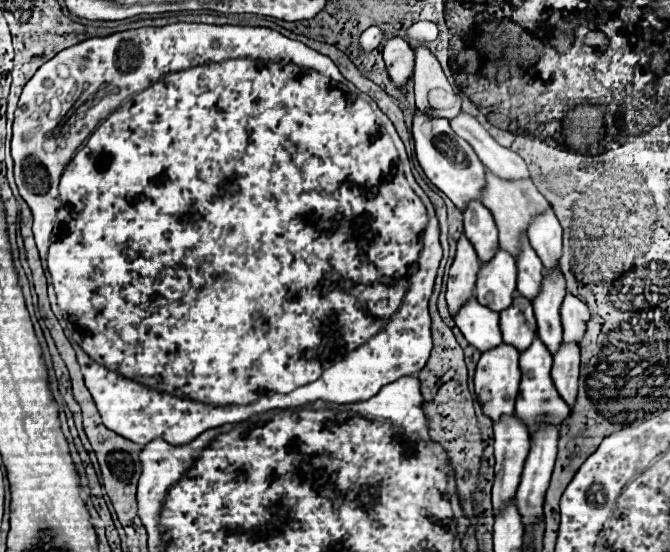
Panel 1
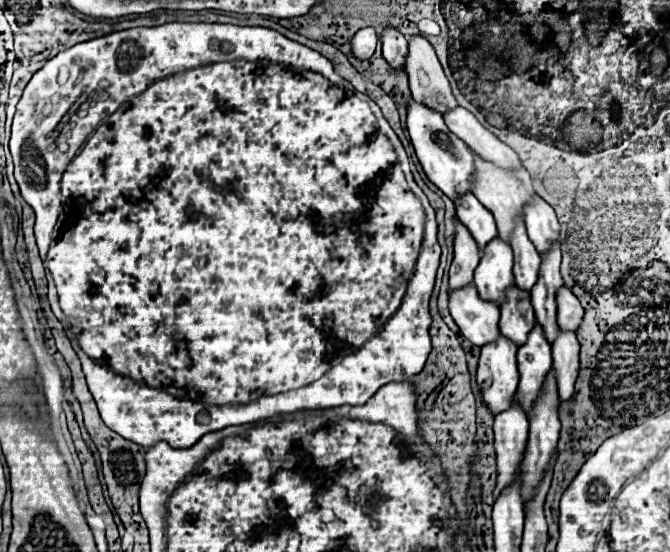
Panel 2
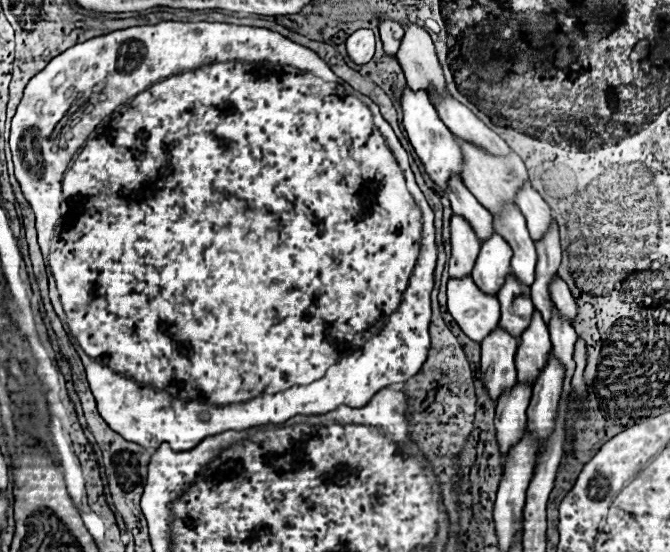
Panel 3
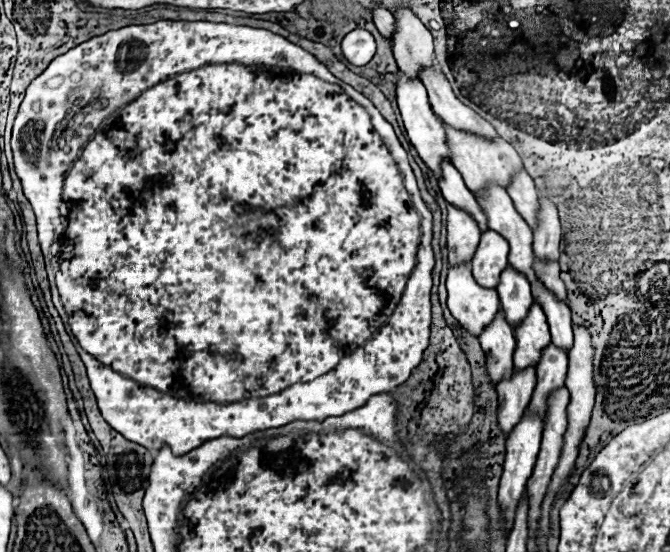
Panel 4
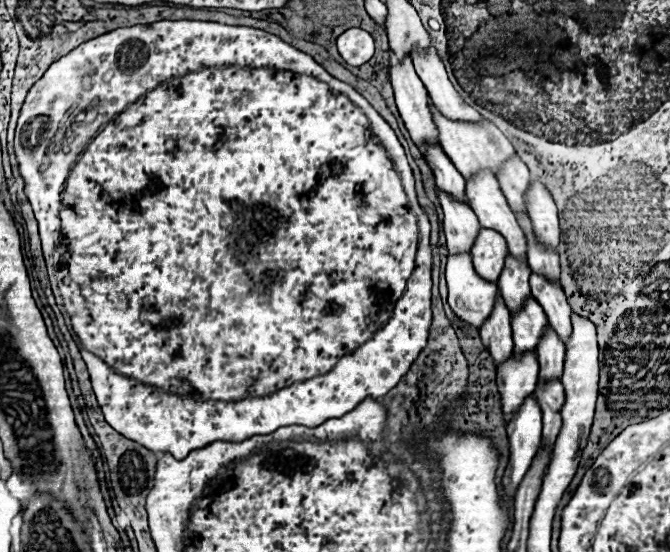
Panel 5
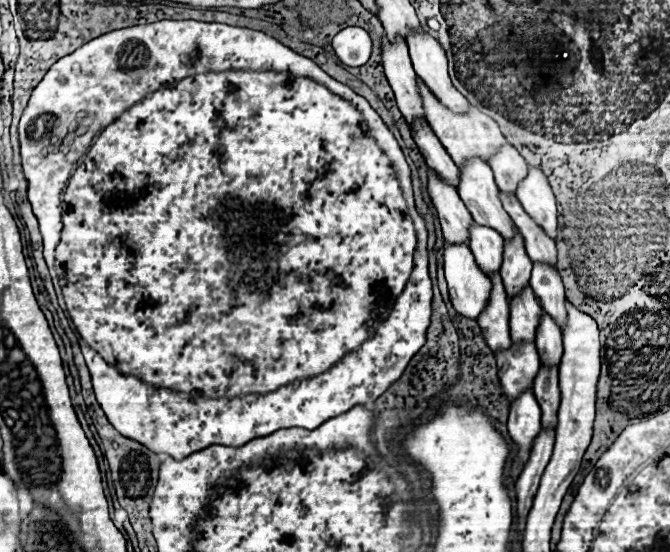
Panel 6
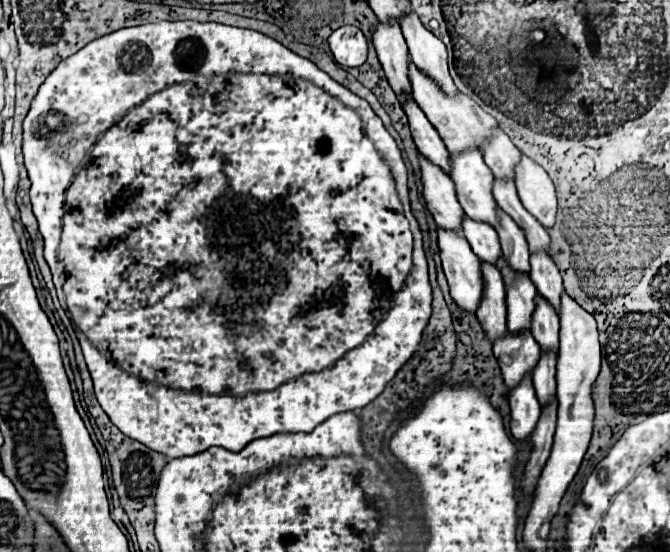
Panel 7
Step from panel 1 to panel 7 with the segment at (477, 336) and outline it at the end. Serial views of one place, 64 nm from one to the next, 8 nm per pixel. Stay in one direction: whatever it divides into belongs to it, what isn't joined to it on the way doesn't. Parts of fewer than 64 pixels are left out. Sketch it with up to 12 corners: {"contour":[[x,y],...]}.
{"contour":[[436,228],[450,296],[476,312],[482,298],[478,256],[454,230]]}

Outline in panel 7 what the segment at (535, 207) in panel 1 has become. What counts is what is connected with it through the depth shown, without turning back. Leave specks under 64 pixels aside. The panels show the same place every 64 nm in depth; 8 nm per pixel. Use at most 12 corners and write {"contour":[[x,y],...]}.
{"contour":[[408,62],[414,100],[450,152],[480,148],[498,124]]}

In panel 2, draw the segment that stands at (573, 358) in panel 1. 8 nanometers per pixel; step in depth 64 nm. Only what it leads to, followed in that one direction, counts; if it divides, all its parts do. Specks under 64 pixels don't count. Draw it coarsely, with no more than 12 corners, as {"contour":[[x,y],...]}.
{"contour":[[558,330],[552,344],[558,394],[568,400],[578,376],[580,344]]}

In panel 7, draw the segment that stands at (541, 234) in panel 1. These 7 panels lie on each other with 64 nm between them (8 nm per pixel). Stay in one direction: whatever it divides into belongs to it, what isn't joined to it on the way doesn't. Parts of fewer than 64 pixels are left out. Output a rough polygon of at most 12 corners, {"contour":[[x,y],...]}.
{"contour":[[494,128],[480,146],[496,178],[514,178],[520,150]]}

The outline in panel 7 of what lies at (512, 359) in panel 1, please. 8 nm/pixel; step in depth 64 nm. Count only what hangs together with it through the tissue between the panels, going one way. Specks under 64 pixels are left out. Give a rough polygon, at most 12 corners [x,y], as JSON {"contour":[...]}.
{"contour":[[482,262],[476,316],[494,340],[506,332],[506,290],[496,266]]}

